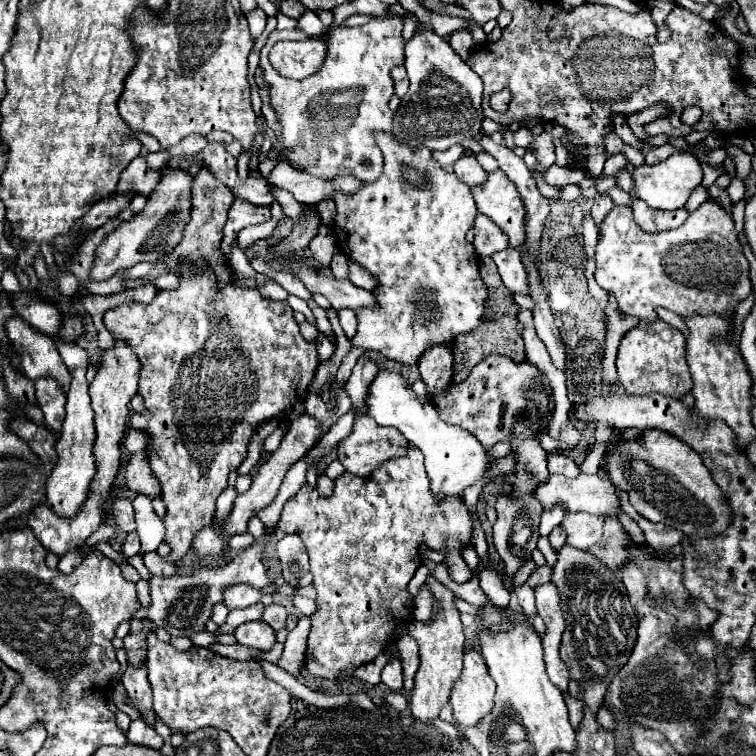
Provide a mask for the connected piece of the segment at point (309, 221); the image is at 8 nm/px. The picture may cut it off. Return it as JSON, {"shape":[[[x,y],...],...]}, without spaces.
{"shape":[[[274,189],[274,199],[280,203],[284,215],[294,221],[292,233],[280,241],[274,253],[294,255],[300,249],[306,249],[308,243],[316,237],[318,227],[320,227],[320,215],[314,205],[298,203],[286,189]]]}

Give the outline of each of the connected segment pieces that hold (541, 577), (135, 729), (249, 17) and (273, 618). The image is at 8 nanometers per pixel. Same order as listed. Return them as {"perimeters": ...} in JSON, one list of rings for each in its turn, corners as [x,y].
{"perimeters":[[[[542,565],[542,567],[536,567],[536,569],[532,571],[532,575],[528,577],[526,583],[528,583],[530,587],[536,587],[536,585],[542,585],[542,583],[548,583],[550,577],[552,577],[552,569],[550,569],[548,565]]],[[[134,719],[130,723],[126,739],[132,745],[142,745],[142,747],[150,747],[150,749],[162,749],[162,745],[164,745],[162,737],[152,727],[148,727],[142,719]]],[[[256,7],[256,9],[252,9],[252,11],[248,11],[248,13],[244,13],[244,17],[246,17],[246,21],[248,21],[248,25],[250,25],[250,33],[252,33],[252,37],[256,39],[256,37],[260,37],[260,33],[264,31],[264,27],[266,27],[266,13],[260,9],[260,7]]],[[[272,603],[272,605],[268,605],[268,607],[264,609],[262,621],[268,623],[274,631],[278,631],[278,629],[282,629],[282,627],[286,625],[286,609],[284,609],[282,605]]]]}

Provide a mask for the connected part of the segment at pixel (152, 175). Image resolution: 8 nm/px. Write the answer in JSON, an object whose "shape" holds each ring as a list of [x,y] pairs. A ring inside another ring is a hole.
{"shape":[[[140,155],[122,173],[118,189],[120,193],[128,193],[128,189],[132,189],[134,195],[142,193],[144,197],[150,197],[150,193],[160,183],[160,177],[162,177],[162,169],[150,169],[146,159]]]}

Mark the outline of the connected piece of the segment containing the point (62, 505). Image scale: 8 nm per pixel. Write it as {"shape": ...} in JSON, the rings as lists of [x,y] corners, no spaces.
{"shape":[[[58,341],[56,349],[72,375],[72,383],[68,389],[68,403],[66,403],[68,413],[64,419],[62,435],[56,445],[58,463],[52,469],[52,473],[48,477],[48,485],[46,485],[46,505],[52,507],[52,511],[58,517],[72,519],[72,517],[76,517],[76,513],[80,513],[84,501],[88,499],[90,483],[96,475],[96,461],[94,461],[94,453],[92,453],[92,447],[96,441],[96,431],[94,431],[96,427],[94,427],[94,413],[92,413],[92,407],[88,401],[88,381],[86,381],[88,355],[86,355],[86,351],[80,345],[68,343],[68,341]]]}

